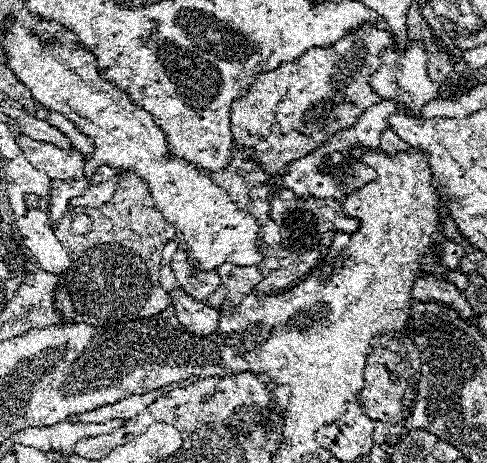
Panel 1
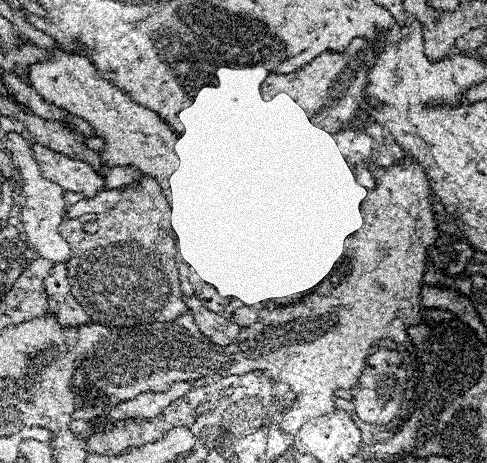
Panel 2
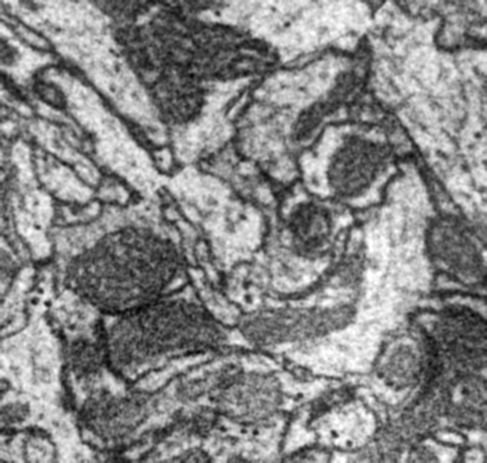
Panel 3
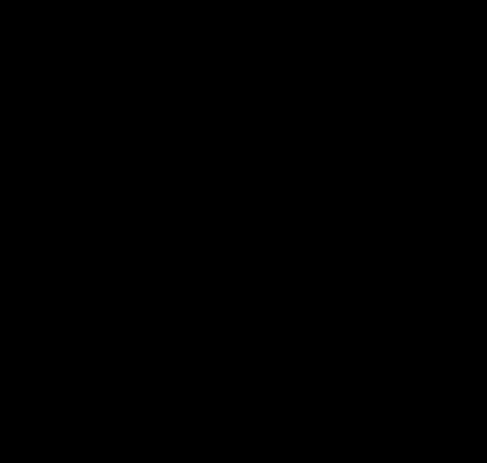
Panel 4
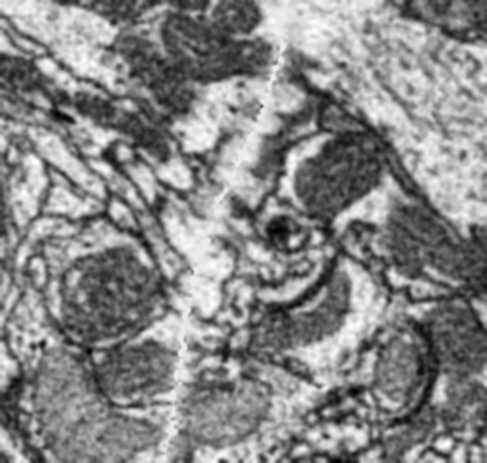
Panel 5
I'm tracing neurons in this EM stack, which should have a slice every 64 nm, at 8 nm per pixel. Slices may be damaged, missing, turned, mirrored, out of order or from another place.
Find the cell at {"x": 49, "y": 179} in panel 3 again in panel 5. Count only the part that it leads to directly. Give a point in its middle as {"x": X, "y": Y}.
{"x": 63, "y": 199}

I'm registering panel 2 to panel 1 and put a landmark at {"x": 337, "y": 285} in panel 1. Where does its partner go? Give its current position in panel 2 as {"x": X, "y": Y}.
{"x": 345, "y": 291}

